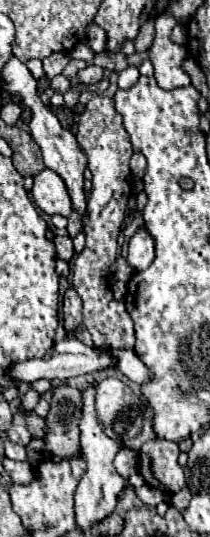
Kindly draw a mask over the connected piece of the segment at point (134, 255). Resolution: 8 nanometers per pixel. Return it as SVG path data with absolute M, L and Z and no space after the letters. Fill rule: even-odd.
M142 228L134 234L134 238L130 240L130 248L128 248L128 264L134 272L146 270L152 260L154 260L154 240L152 236Z

